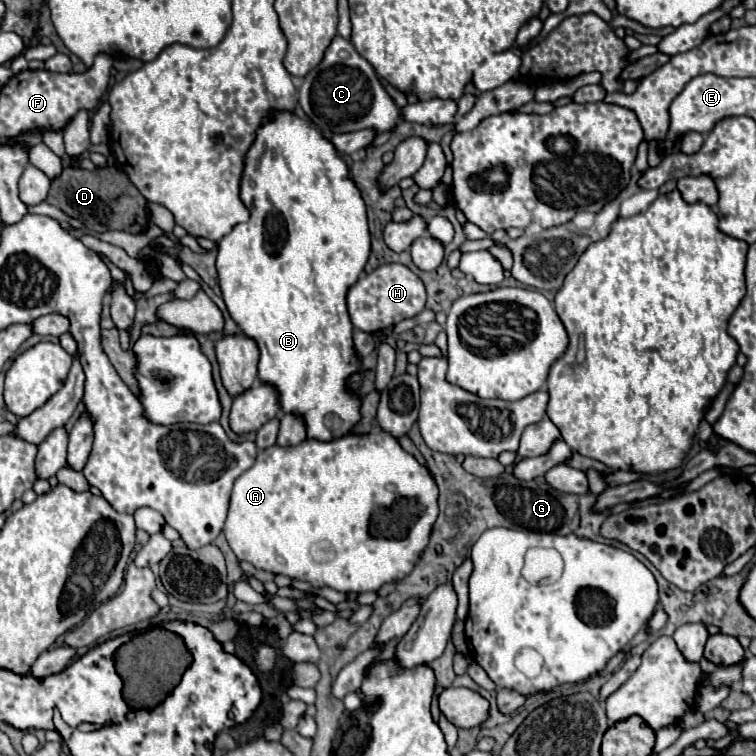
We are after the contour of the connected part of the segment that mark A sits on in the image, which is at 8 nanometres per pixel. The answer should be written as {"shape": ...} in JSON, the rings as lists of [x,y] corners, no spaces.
{"shape":[[[374,430],[370,434],[360,434],[360,436],[346,434],[342,438],[334,438],[328,442],[308,438],[296,446],[286,446],[286,448],[270,446],[266,450],[260,450],[254,466],[248,468],[240,478],[236,478],[236,482],[232,486],[224,535],[232,552],[236,554],[236,558],[250,562],[258,570],[266,570],[272,574],[284,574],[284,576],[290,576],[296,580],[306,580],[312,586],[328,586],[328,588],[334,588],[344,594],[350,594],[350,592],[362,594],[362,592],[376,592],[376,590],[380,590],[382,584],[398,582],[412,572],[412,568],[420,560],[420,554],[424,552],[424,548],[430,542],[430,532],[432,532],[436,518],[438,518],[438,486],[436,486],[432,474],[428,472],[428,468],[424,464],[420,464],[404,448],[400,448],[398,440],[392,438],[392,434]]]}

